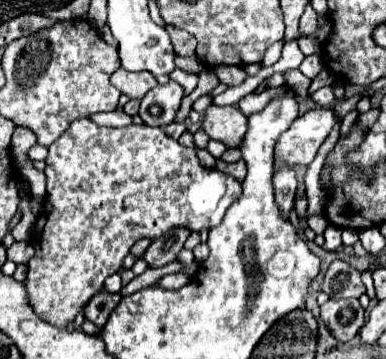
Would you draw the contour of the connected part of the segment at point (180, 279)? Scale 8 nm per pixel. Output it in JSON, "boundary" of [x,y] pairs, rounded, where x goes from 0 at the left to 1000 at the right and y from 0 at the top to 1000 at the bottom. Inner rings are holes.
{"boundary":[[[440,760],[440,766],[425,766],[409,794],[415,799],[430,799],[430,805],[461,805],[461,799],[477,799],[492,777],[477,766],[477,760]]]}

